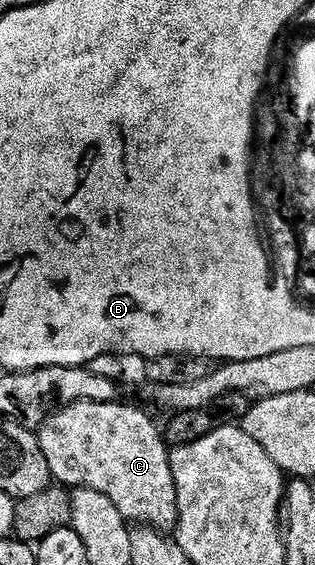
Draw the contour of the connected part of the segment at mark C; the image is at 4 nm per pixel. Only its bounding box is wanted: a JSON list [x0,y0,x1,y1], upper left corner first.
[37,401,179,533]

